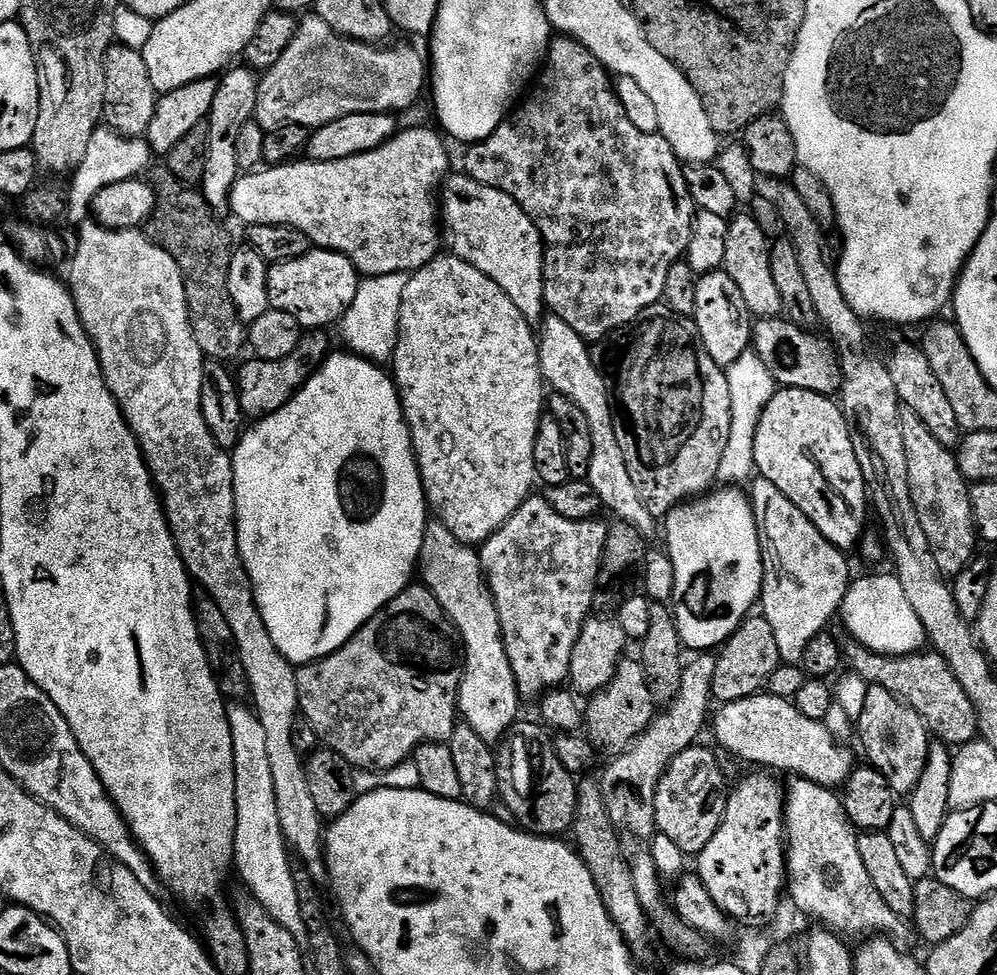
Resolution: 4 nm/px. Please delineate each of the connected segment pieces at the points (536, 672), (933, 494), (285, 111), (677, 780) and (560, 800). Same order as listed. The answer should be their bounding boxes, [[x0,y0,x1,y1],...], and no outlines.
[[479,494,608,697],[900,411,978,578],[255,14,426,132],[654,747,728,858],[496,723,578,838]]

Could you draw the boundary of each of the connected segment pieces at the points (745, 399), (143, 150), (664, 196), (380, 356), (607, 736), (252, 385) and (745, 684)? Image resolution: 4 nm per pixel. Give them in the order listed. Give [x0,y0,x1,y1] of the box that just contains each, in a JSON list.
[[716,350,774,487],[65,126,154,226],[463,35,698,342],[338,273,409,365],[584,658,656,758],[235,330,328,421],[711,614,782,705]]

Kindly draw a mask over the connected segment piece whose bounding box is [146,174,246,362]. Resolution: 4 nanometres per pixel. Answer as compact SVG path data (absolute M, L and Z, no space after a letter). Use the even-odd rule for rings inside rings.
M161 176L161 180L154 184L156 208L146 223L146 235L152 243L170 254L178 264L178 270L182 270L194 342L198 342L208 360L229 362L246 348L246 326L238 318L226 286L233 245L228 245L228 236L216 221L219 220L217 213L212 211L199 191L185 186L173 176Z

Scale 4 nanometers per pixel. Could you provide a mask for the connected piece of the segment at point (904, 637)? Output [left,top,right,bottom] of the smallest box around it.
[838,572,928,656]

